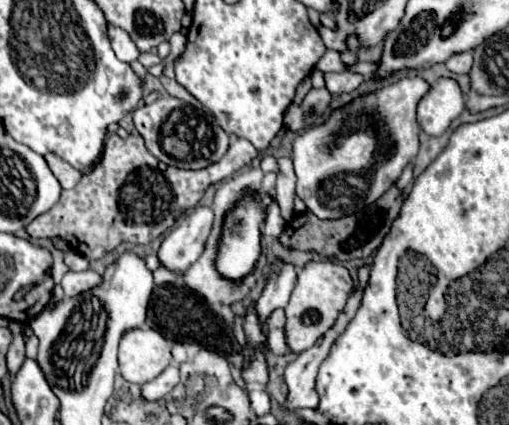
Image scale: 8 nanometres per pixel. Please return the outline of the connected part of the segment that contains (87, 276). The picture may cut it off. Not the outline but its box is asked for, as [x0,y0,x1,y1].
[61,269,101,297]

